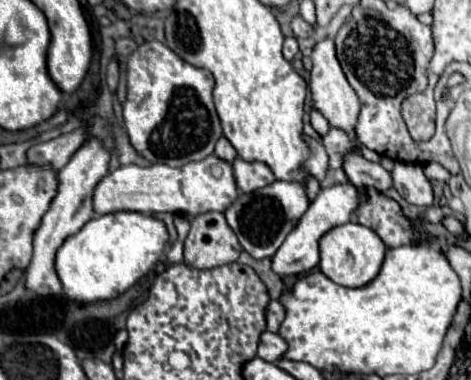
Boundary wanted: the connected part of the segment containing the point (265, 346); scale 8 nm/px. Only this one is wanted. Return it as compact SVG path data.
M265 330L261 334L257 356L261 356L267 362L273 362L273 360L283 356L283 350L287 350L287 344L283 342L283 338L279 338L279 334L273 334L269 330Z

